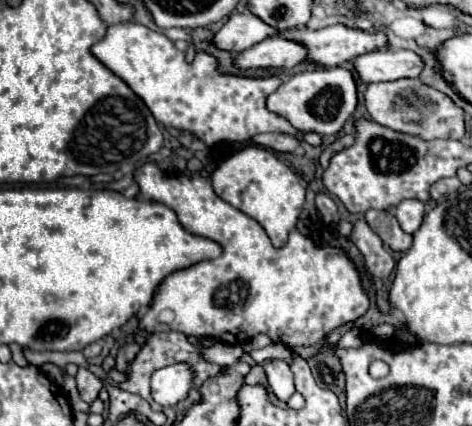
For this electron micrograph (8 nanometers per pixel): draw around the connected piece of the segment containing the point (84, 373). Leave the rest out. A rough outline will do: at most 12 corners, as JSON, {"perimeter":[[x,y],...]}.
{"perimeter":[[89,369],[75,375],[83,401],[93,403],[103,387]]}

